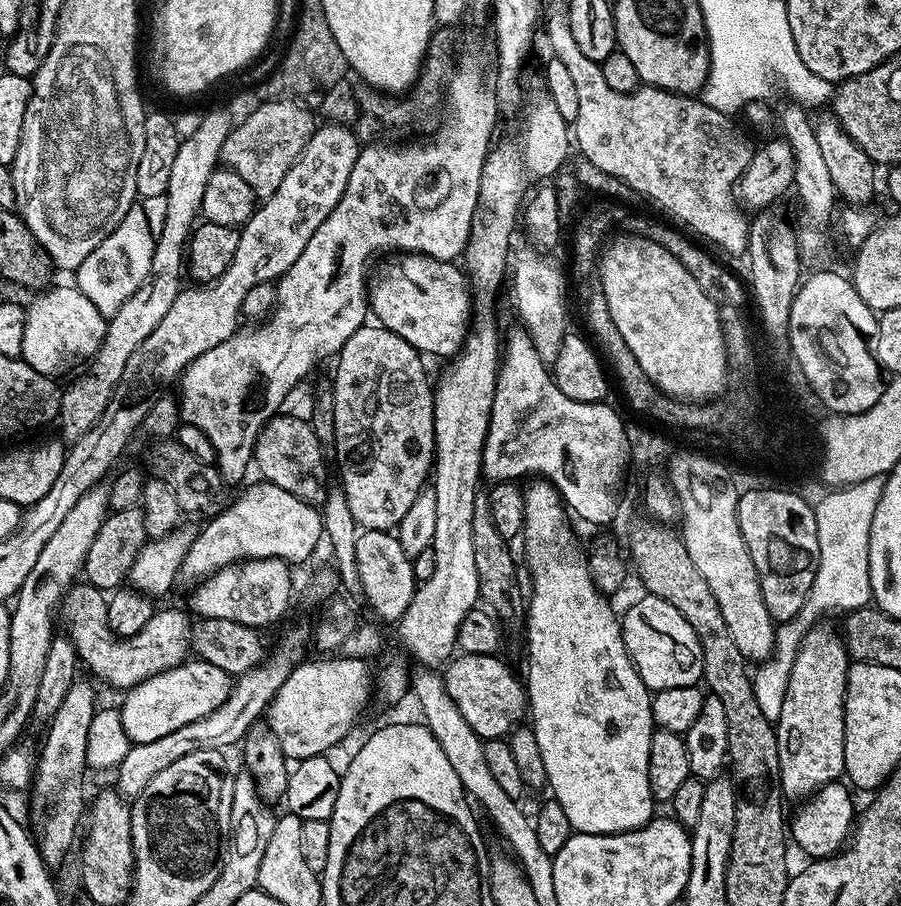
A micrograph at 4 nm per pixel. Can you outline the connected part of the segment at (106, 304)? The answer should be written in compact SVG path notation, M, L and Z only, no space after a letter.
M133 204L114 231L75 269L76 287L94 302L105 318L111 318L148 279L155 239L156 234L150 230L143 205Z

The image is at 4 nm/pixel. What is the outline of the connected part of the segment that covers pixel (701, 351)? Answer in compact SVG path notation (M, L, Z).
M627 235L612 245L609 243L598 260L598 286L606 294L607 317L618 326L623 341L636 360L637 369L662 393L689 401L708 401L719 397L729 383L730 355L725 341L726 329L720 321L716 301L700 289L694 278L690 278L690 270L686 270L686 266L682 266L670 250L658 246L658 242L650 242L644 236Z

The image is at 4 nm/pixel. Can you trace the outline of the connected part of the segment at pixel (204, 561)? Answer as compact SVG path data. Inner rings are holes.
M267 482L252 484L228 507L211 517L199 533L193 535L192 546L180 567L181 585L195 586L207 580L218 570L242 560L287 560L289 565L300 566L311 561L318 538L325 532L321 509L307 504L302 498Z

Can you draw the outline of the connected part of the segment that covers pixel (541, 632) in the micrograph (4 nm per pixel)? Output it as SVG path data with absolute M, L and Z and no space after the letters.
M536 478L531 481L532 485L527 485L524 488L524 530L522 533L522 541L524 540L524 552L528 555L528 568L532 571L532 592L530 588L530 599L526 604L526 629L528 628L528 680L526 676L526 691L528 694L528 706L530 709L530 726L534 730L534 734L538 738L538 747L542 749L542 762L546 762L546 774L548 775L547 787L552 788L551 795L562 806L562 810L566 813L566 818L570 818L570 826L573 833L585 832L586 834L598 834L599 836L611 836L613 832L629 832L635 828L643 828L649 820L653 819L654 801L652 798L652 791L650 790L650 778L648 777L648 771L650 770L650 742L652 741L652 733L654 731L654 725L652 723L652 697L653 693L642 682L642 678L638 674L638 670L632 664L632 660L628 656L628 651L624 645L624 639L622 638L622 630L620 629L621 617L618 612L615 612L611 608L609 597L605 596L603 592L599 592L594 586L594 582L590 578L588 573L588 566L583 555L576 553L576 548L572 545L570 540L571 526L568 525L569 513L566 511L566 505L563 500L560 499L559 492L553 484L548 483L543 478Z

